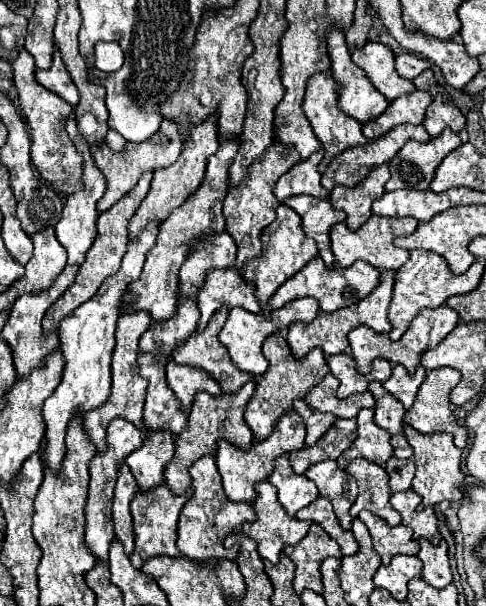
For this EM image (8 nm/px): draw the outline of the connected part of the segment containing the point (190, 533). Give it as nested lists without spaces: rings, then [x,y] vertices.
[[[203,457],[191,467],[191,477],[193,477],[193,497],[185,503],[181,517],[179,517],[179,539],[177,539],[177,549],[191,561],[199,565],[207,565],[213,559],[237,559],[237,551],[227,551],[223,547],[223,541],[227,535],[233,531],[239,531],[243,523],[255,521],[255,511],[247,503],[233,503],[227,499],[223,485],[221,485],[221,475],[215,465],[215,457]]]

